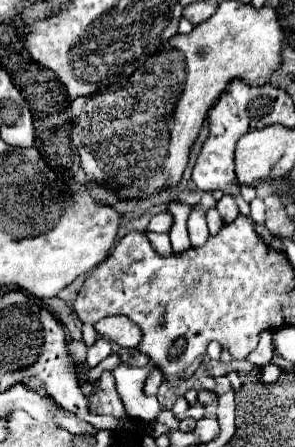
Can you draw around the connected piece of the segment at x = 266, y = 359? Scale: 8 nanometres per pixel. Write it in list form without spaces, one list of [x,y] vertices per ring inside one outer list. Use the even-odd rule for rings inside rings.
[[[263,333],[259,339],[259,345],[255,347],[255,351],[251,355],[247,355],[247,361],[257,365],[257,367],[267,367],[269,363],[273,363],[273,345],[271,345],[271,335]]]

